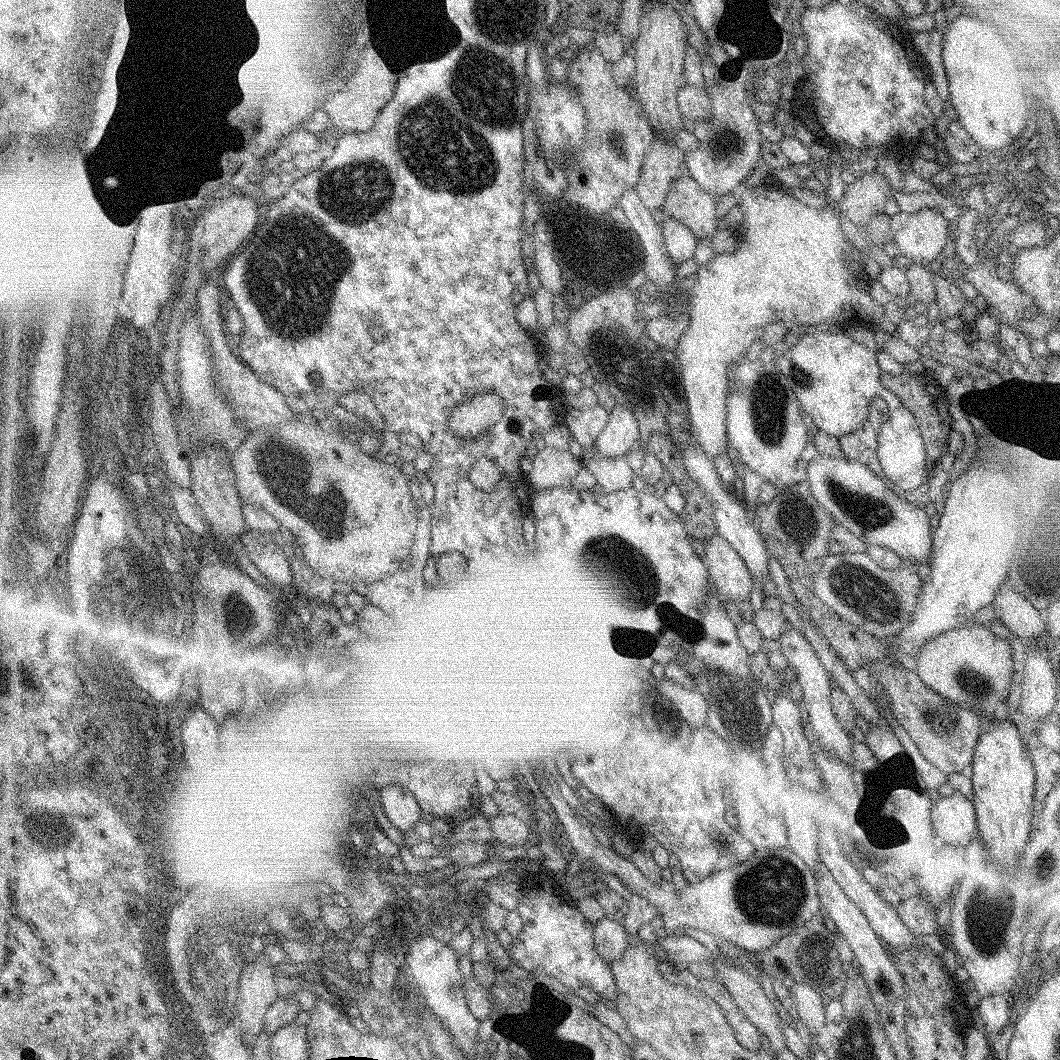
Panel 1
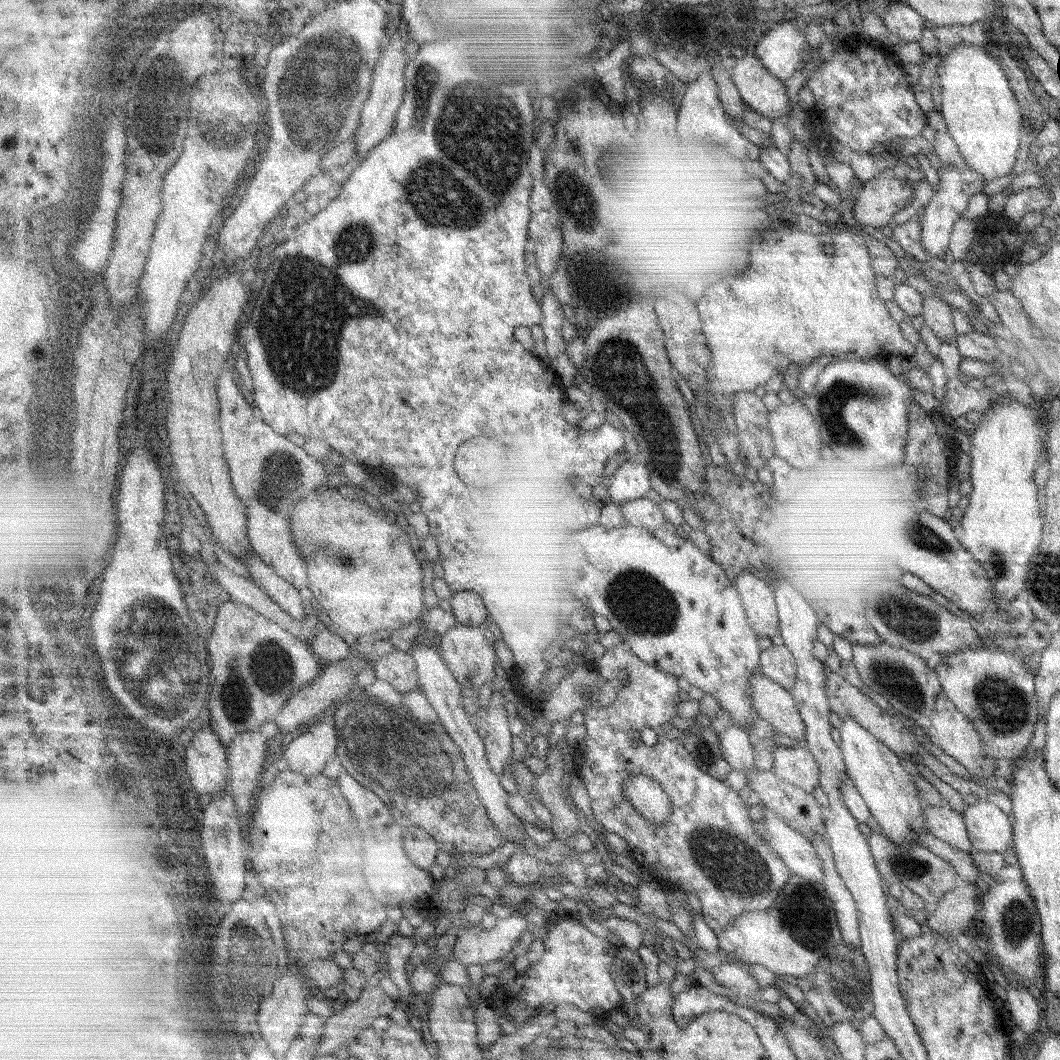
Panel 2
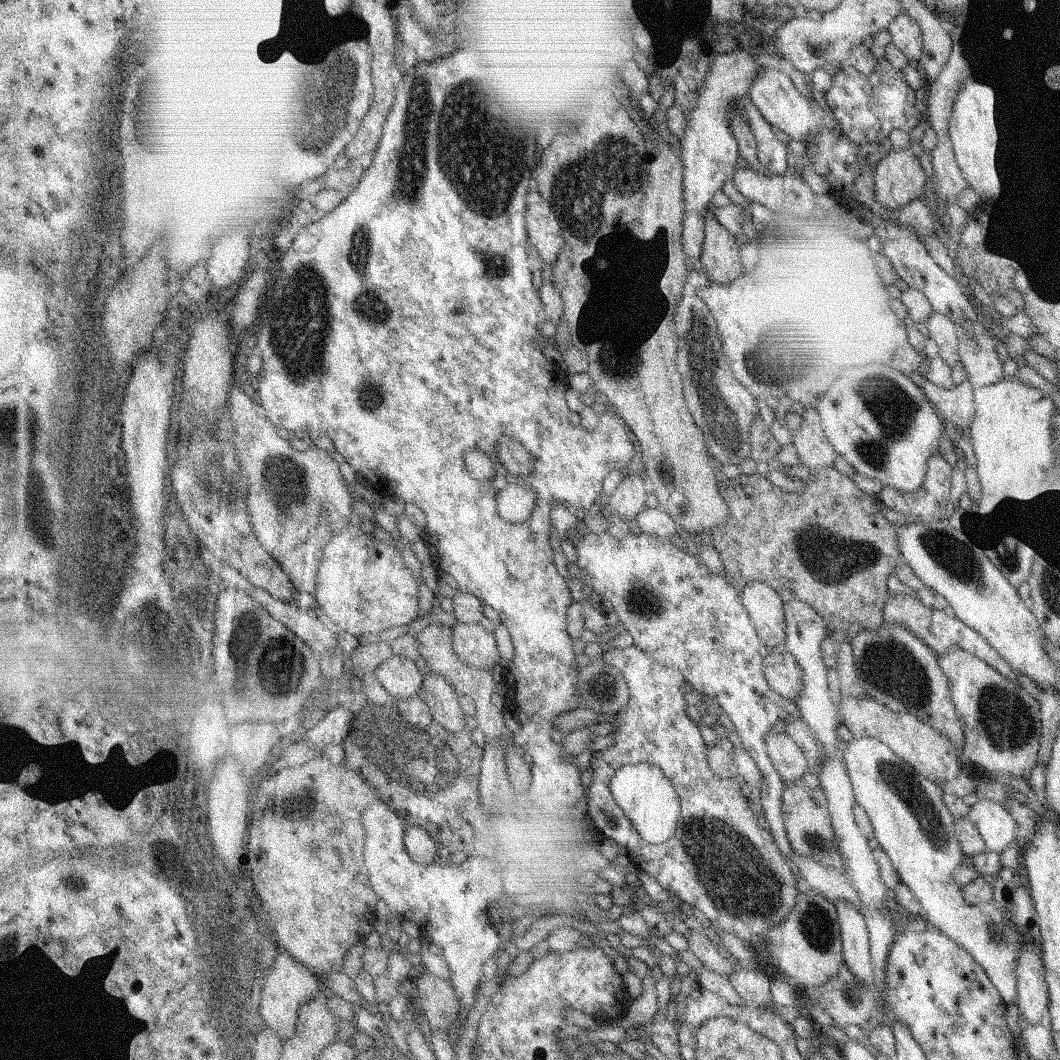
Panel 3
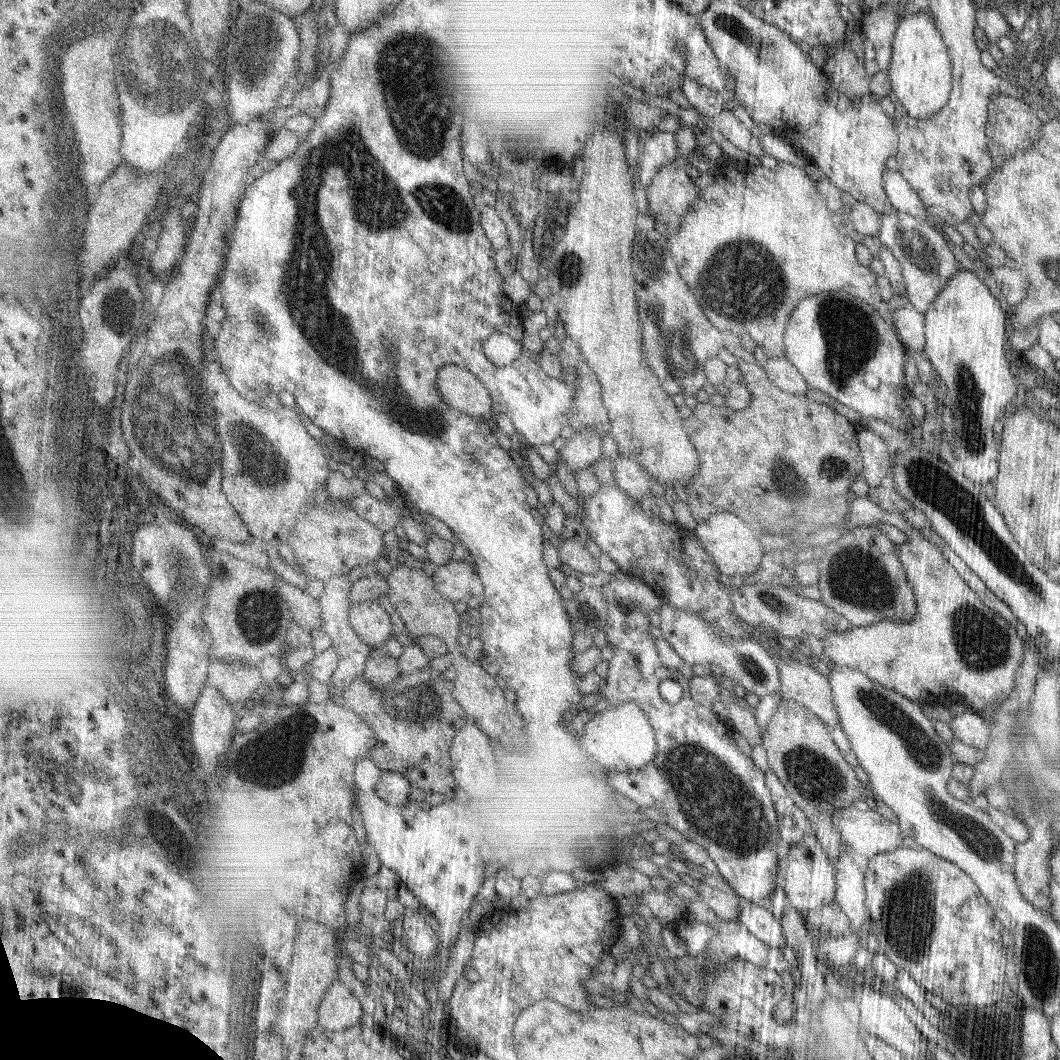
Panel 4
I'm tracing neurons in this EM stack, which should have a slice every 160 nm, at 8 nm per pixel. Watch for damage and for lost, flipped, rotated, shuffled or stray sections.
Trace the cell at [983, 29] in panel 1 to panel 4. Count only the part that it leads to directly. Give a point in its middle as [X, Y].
[919, 72]

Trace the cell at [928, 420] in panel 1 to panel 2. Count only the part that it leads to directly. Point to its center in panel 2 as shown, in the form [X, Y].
[921, 483]

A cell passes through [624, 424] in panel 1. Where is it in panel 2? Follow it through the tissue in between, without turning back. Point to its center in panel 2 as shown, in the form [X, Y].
[632, 481]

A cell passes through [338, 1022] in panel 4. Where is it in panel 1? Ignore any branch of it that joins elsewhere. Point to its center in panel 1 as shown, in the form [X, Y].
[291, 1049]

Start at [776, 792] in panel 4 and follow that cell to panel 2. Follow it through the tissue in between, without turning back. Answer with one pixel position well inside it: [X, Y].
[678, 609]

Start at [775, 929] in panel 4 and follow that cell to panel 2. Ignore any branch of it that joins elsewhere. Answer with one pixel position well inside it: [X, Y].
[735, 979]

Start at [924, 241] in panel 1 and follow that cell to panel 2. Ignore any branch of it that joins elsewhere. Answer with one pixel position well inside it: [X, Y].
[949, 199]

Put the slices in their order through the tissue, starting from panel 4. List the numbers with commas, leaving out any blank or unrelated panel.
4, 3, 2, 1

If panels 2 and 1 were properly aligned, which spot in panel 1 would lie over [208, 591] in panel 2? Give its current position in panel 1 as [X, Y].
[190, 538]

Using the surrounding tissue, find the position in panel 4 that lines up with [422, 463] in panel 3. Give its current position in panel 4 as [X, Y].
[378, 409]

